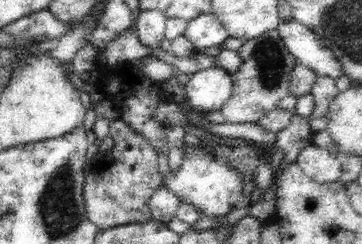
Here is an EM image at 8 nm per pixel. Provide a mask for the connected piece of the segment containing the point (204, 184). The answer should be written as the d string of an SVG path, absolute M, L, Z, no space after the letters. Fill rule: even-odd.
M191 153L191 155L187 155L185 159L183 159L183 165L181 165L181 171L177 173L177 175L167 175L167 179L163 181L163 185L161 187L167 188L167 191L173 192L175 194L176 199L181 199L181 201L187 201L187 203L191 203L191 206L195 206L197 208L197 212L203 215L223 215L223 213L229 213L233 207L233 201L237 201L239 197L241 197L241 189L243 189L243 185L241 185L241 172L236 171L237 166L235 166L235 171L219 157L219 159L209 159L209 157L205 157L205 155L199 155L199 153Z

